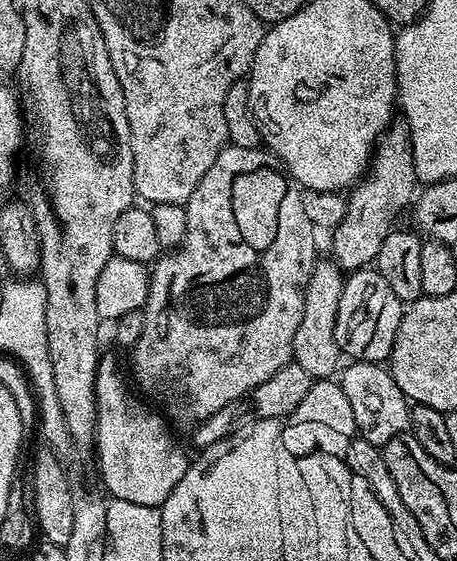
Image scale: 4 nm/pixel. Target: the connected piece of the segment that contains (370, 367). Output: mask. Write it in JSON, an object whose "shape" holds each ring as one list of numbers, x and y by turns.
{"shape":[[353,361,344,369,345,366,340,370,339,384,343,387,343,395,347,395,351,403,357,433,366,441,366,446,383,447,388,441,395,439,395,435,410,428,411,402,403,395,399,383,395,383,393,374,384,364,375,361]]}

